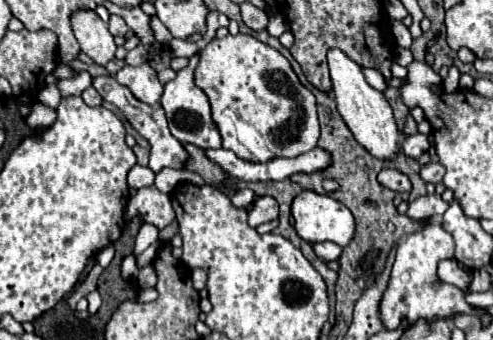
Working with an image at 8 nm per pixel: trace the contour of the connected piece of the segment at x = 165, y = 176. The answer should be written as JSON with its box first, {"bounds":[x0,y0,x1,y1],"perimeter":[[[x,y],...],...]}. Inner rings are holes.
{"bounds":[155,168,205,194],"perimeter":[[[163,168],[161,172],[155,174],[155,186],[157,186],[161,192],[170,194],[177,182],[193,182],[193,184],[197,184],[197,186],[203,186],[203,184],[205,184],[205,180],[203,180],[199,174],[189,172],[189,170]]]}

